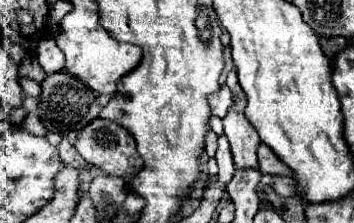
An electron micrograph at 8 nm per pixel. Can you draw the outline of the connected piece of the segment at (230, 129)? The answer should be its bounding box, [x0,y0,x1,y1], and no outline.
[223,70,259,170]

